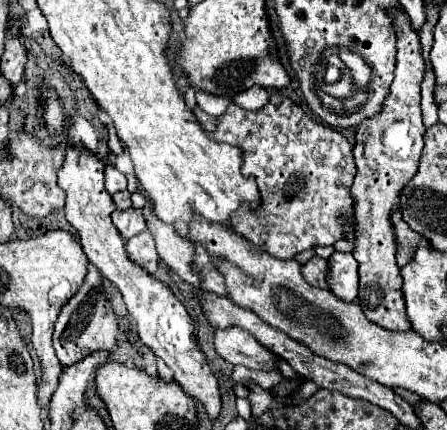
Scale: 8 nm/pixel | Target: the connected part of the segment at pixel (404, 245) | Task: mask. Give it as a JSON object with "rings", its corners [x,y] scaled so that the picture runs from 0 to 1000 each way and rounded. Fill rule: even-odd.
{"rings":[[[881,484],[877,493],[877,516],[881,516],[881,530],[886,530],[886,563],[890,563],[890,586],[886,586],[886,609],[890,619],[908,619],[922,600],[926,600],[926,586],[935,577],[962,577],[962,563],[940,549],[935,540],[926,540],[895,502],[890,484]]]}

